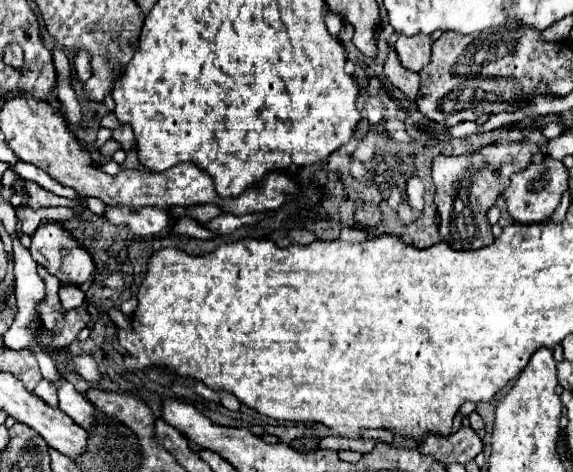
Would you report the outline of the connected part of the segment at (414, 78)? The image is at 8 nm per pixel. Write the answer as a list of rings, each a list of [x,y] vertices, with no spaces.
[[[390,48],[390,54],[388,54],[388,60],[384,64],[384,74],[386,78],[390,80],[390,84],[398,90],[402,90],[406,94],[408,100],[416,100],[418,96],[418,88],[420,88],[420,78],[416,72],[410,72],[406,70],[404,66],[400,66],[400,60],[394,52],[394,48]]]

